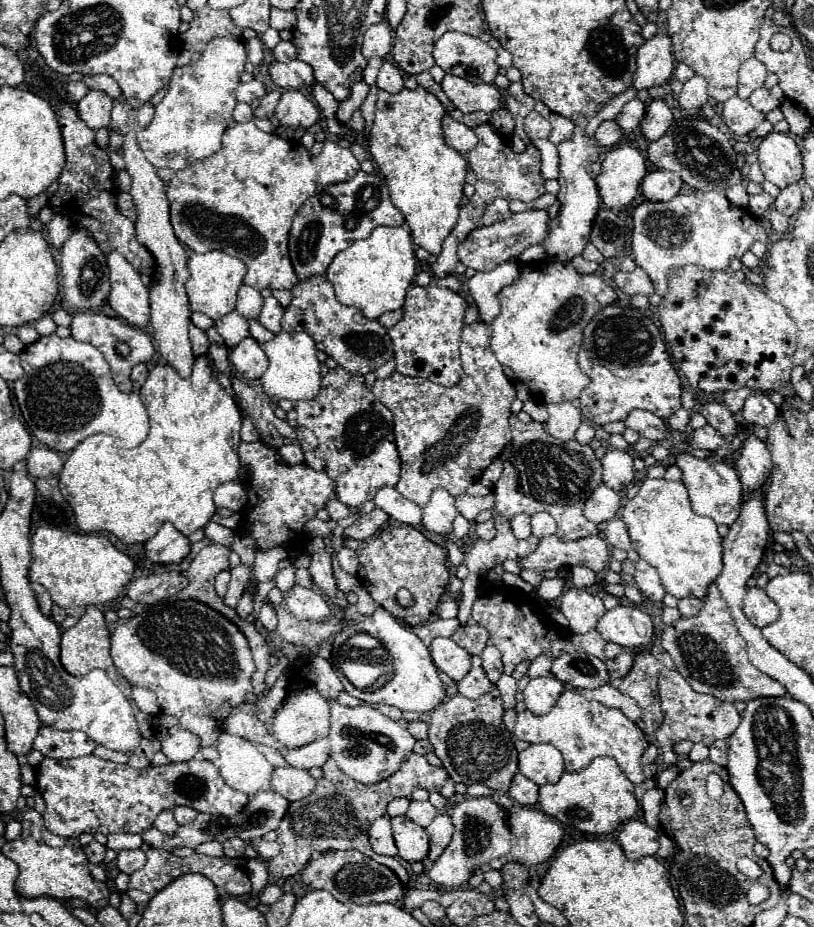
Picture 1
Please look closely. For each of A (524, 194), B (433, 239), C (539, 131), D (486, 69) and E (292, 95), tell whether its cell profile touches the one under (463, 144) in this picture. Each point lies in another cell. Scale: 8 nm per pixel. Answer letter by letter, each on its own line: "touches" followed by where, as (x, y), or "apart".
A: touches (474, 146)
B: touches (445, 141)
C: apart
D: apart
E: apart

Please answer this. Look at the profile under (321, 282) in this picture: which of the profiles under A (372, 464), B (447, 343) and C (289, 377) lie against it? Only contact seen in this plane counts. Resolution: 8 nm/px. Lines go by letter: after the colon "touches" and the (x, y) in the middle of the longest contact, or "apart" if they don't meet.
A: touches (351, 372)
B: touches (392, 342)
C: touches (305, 332)

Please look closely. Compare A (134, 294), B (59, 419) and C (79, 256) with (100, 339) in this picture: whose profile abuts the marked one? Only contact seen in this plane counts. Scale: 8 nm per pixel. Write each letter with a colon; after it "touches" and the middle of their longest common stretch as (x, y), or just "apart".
A: touches (130, 323)
B: touches (109, 365)
C: touches (87, 309)

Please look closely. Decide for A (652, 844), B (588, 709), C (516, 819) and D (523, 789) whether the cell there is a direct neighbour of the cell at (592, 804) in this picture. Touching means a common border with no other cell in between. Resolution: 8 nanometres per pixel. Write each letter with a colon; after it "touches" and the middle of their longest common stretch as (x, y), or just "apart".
A: touches (627, 820)
B: touches (600, 756)
C: touches (551, 815)
D: touches (538, 795)

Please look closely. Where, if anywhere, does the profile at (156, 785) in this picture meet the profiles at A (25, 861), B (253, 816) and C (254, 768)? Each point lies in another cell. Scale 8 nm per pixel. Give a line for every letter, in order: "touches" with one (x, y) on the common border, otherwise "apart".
A: touches (54, 833)
B: touches (225, 815)
C: touches (227, 783)

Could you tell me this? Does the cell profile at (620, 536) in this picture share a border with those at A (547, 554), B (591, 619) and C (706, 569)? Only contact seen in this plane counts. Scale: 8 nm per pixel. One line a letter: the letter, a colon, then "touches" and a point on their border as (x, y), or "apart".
A: touches (606, 540)
B: apart
C: touches (627, 529)

